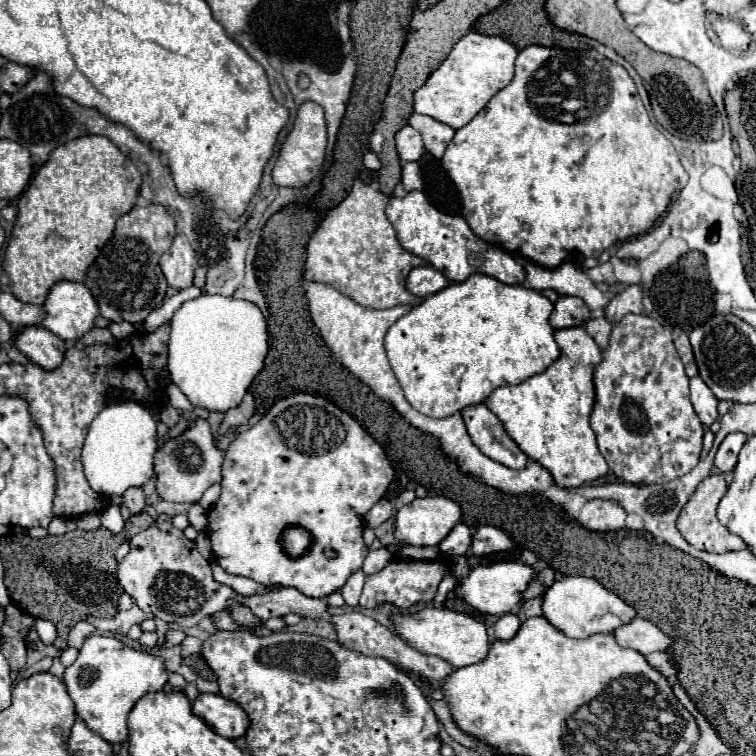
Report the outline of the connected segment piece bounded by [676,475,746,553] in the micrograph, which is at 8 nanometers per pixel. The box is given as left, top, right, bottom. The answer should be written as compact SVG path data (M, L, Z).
M710 475L706 477L704 481L700 481L700 485L696 487L696 491L692 493L692 497L688 499L688 503L684 505L684 509L680 511L680 517L676 521L676 527L678 531L682 533L682 537L694 545L696 549L702 549L702 551L710 551L710 553L726 553L726 551L736 551L736 549L744 549L744 541L730 533L724 525L718 523L716 519L716 507L720 503L720 499L724 497L726 493L726 483L724 483L724 477L722 475Z

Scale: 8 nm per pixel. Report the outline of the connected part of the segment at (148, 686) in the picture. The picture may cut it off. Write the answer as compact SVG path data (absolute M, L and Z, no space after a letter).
M92 635L80 647L76 661L64 671L64 685L74 701L76 715L86 727L98 733L108 743L128 739L126 717L144 693L162 691L166 685L166 669L160 657L140 649L132 649L114 637Z

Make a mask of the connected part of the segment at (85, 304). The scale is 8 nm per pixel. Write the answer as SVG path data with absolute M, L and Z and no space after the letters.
M58 281L42 305L42 327L60 339L78 339L94 327L98 305L82 283Z

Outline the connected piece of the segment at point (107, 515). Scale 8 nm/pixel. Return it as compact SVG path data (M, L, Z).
M110 505L108 509L102 511L102 525L104 525L106 529L110 529L114 535L122 531L124 519L122 519L122 515L120 515L120 507L118 507L118 505Z

